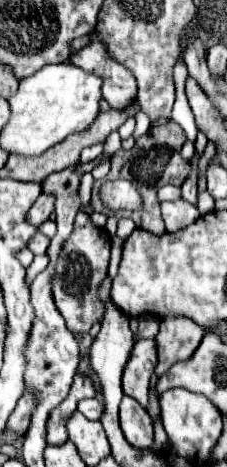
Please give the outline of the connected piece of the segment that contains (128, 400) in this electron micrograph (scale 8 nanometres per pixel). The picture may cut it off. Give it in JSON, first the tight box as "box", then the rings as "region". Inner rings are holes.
{"box":[119,397,153,449],"region":[[[123,397],[119,405],[119,417],[125,439],[133,447],[149,449],[153,443],[153,421],[147,411],[133,397]]]}

